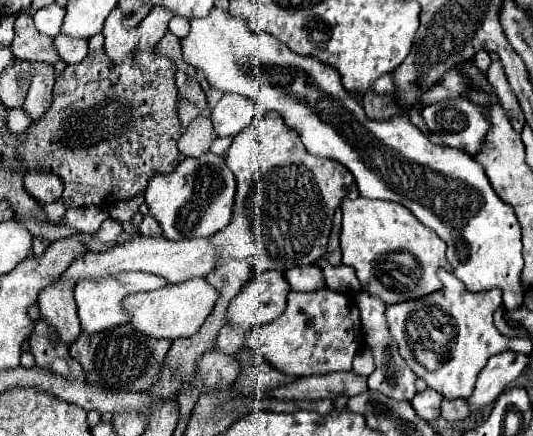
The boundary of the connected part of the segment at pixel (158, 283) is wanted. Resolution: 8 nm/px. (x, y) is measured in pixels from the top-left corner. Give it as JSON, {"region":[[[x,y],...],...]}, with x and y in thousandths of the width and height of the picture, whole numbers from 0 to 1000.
{"region":[[[242,622],[242,626],[223,626],[193,640],[156,640],[141,654],[141,690],[148,709],[148,732],[152,732],[152,755],[163,759],[163,768],[189,764],[197,755],[208,755],[216,745],[238,741],[238,713],[231,709],[231,686],[246,672],[257,667],[287,667],[313,654],[310,635],[287,631],[287,626],[268,626],[268,622]]]}

